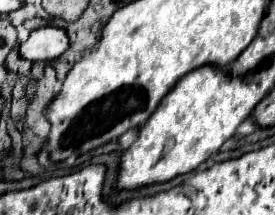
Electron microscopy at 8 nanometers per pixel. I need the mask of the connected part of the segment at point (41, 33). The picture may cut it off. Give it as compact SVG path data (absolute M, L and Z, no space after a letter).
M46 25L40 29L30 31L30 37L20 43L18 55L26 61L54 61L68 49L68 35L64 35L64 29Z

